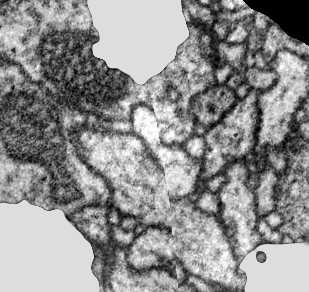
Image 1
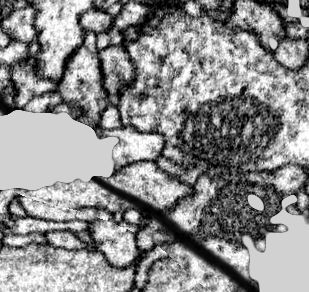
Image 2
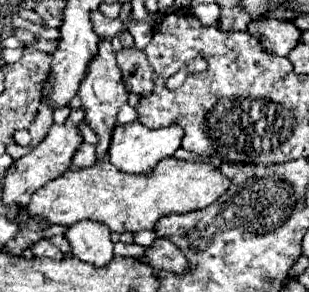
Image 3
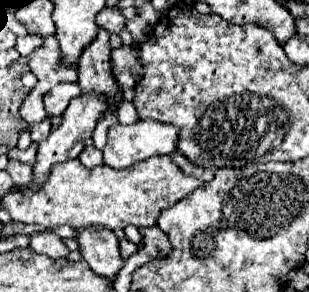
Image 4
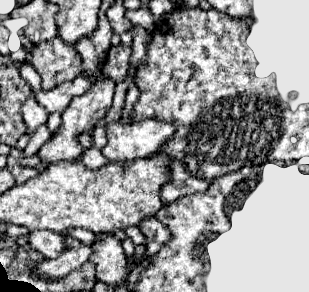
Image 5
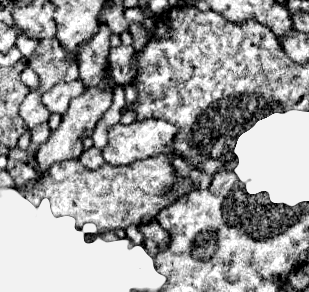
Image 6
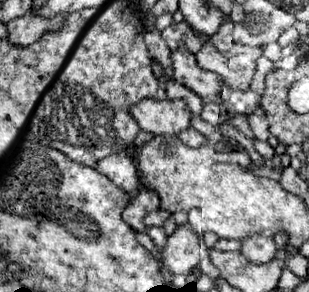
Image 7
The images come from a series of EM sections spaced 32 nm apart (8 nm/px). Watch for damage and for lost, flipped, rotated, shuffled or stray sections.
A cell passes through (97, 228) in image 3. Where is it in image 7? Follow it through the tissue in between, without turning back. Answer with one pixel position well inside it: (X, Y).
(183, 251)

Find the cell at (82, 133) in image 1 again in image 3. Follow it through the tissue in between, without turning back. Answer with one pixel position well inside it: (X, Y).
(127, 203)

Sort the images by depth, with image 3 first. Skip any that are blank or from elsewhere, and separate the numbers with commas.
3, 1, 2, 4, 6, 5, 7

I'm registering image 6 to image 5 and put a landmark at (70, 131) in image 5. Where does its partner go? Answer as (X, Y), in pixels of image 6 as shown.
(70, 131)

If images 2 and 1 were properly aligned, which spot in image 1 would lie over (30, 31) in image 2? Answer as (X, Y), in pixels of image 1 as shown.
(308, 107)

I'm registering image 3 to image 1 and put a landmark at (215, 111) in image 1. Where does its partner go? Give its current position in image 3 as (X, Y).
(128, 74)

